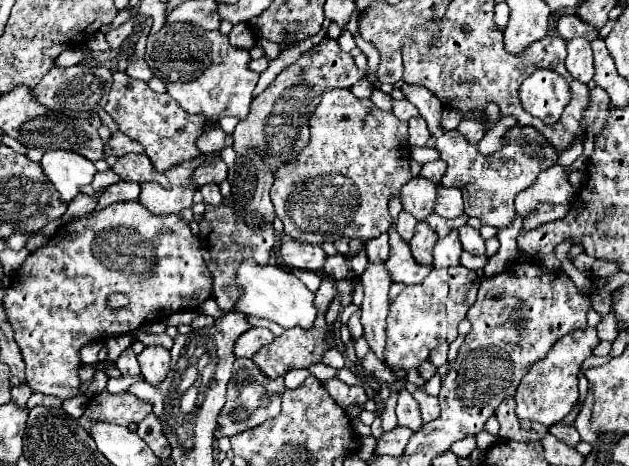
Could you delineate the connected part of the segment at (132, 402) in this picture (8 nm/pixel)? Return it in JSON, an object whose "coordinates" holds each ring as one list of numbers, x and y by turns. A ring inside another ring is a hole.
{"coordinates":[[104,390,102,394,94,396,86,408,86,414,78,420,78,424,88,430,94,422,104,420,110,424,128,426,132,422,140,422,146,418,146,414,152,412,152,406,128,392,122,394,110,394]]}

